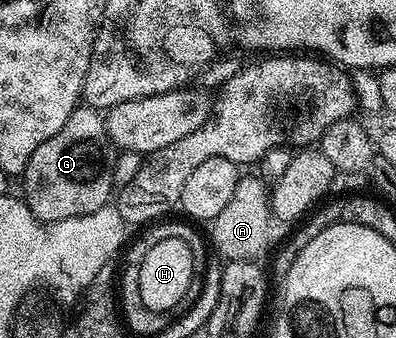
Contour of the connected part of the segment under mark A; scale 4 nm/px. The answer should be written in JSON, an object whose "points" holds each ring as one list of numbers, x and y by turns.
{"points":[[256,174,241,175,233,197,230,198,230,202,226,202,226,207,210,221,210,228,212,228,211,247,216,247,224,255,225,261,259,261,261,259,259,256,266,255,268,251,269,255,273,249,283,244,290,232,289,221,280,220,272,212,269,185]]}

